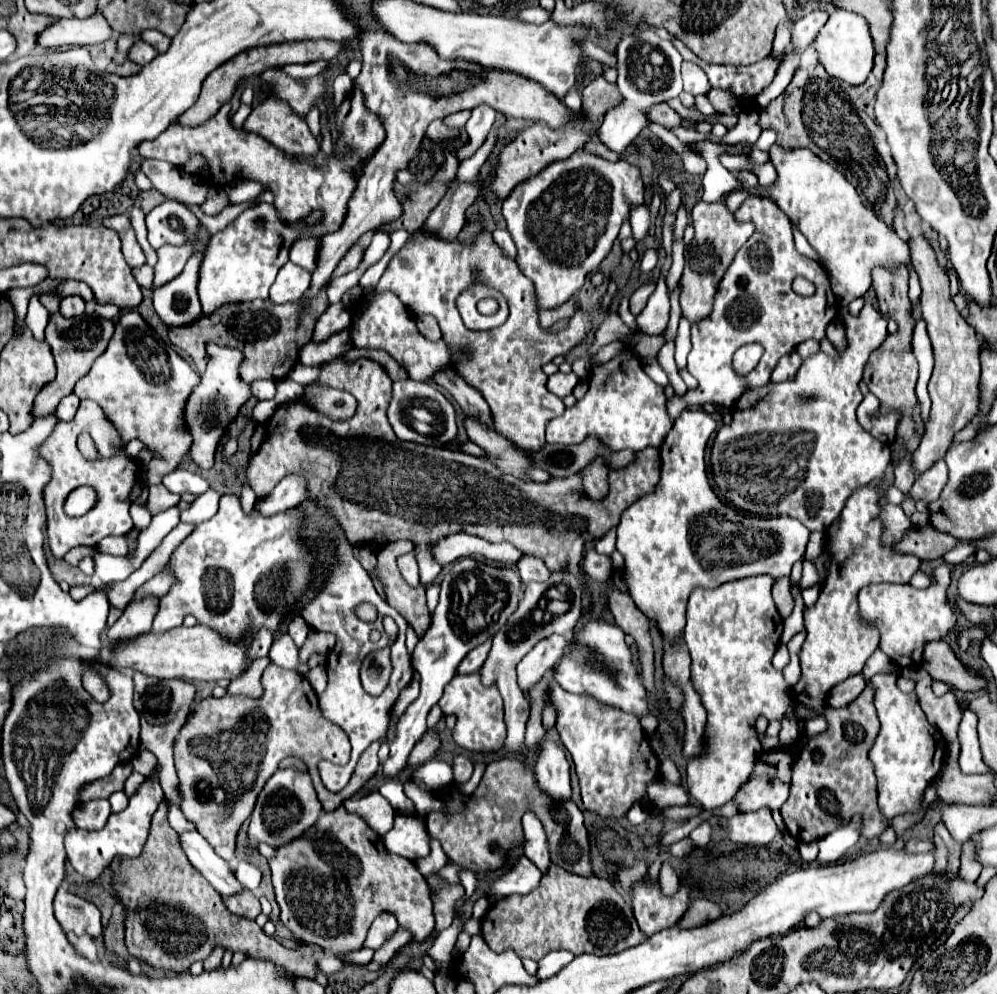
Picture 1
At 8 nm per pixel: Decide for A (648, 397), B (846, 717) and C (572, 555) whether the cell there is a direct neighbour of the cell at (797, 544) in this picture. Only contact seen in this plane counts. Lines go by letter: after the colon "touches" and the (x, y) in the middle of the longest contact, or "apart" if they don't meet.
A: touches (667, 434)
B: apart
C: touches (644, 494)

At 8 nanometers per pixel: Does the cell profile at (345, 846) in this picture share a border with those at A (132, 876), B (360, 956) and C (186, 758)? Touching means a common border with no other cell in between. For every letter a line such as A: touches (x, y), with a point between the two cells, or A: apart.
A: touches (311, 943)
B: touches (354, 950)
C: touches (332, 810)

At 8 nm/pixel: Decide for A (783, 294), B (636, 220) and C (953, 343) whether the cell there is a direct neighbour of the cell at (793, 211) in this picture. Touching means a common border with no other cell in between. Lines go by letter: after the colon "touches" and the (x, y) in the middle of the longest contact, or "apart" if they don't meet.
A: touches (829, 283)
B: apart
C: touches (909, 252)

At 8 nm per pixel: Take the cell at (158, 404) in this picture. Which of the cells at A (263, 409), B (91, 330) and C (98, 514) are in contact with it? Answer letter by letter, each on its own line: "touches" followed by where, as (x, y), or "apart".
A: apart
B: touches (95, 359)
C: touches (108, 418)

